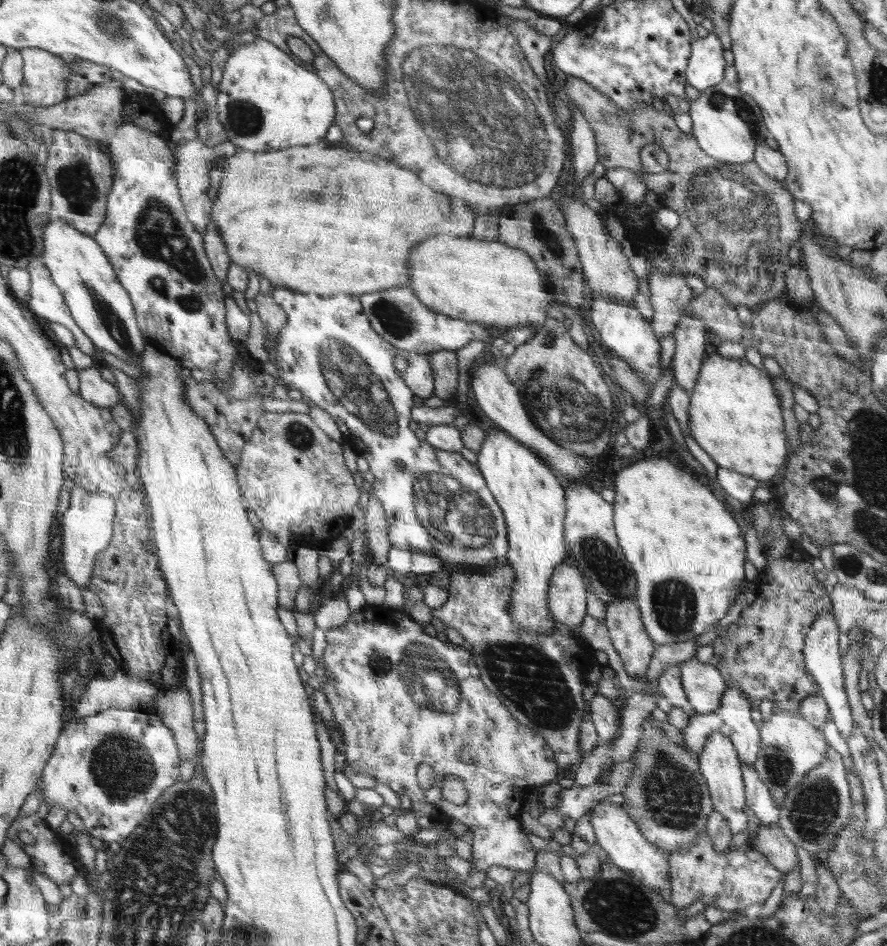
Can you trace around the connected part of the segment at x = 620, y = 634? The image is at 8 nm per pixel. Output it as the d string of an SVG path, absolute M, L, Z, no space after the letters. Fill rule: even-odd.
M623 599L607 606L604 624L608 627L610 640L616 649L618 658L622 660L624 668L629 676L643 676L650 664L650 658L654 652L655 641L647 633L646 626L643 624L642 611L632 599Z

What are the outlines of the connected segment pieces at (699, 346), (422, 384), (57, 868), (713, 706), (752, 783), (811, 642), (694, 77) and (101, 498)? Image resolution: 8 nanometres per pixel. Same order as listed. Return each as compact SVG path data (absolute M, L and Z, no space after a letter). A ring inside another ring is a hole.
M690 306L684 308L686 314L676 324L673 335L676 343L676 353L671 364L674 366L675 382L678 382L686 394L694 392L694 386L698 382L700 366L706 350L705 334L706 328L700 320L692 318Z
M412 353L407 358L407 365L404 380L408 388L422 399L432 398L435 395L435 379L428 356Z
M37 813L20 815L19 819L12 825L9 838L31 857L33 867L40 868L43 873L60 886L71 886L78 876L88 876L88 865L84 863L78 847L72 847L69 838L65 838L63 834L53 830L46 819L38 816ZM24 831L28 831L36 839L33 845L26 845L20 841L20 833Z
M694 657L679 667L682 687L697 713L710 714L722 707L727 681L715 665L702 663Z
M742 762L742 778L748 808L756 814L762 824L772 826L778 823L780 816L778 803L772 799L770 791L760 780L757 771L746 762Z
M821 615L818 620L816 620L815 625L811 628L811 631L807 635L807 646L803 651L803 655L806 657L804 659L804 666L811 673L814 680L817 682L820 695L825 699L827 706L829 707L829 714L834 720L834 724L838 727L839 733L842 738L850 738L852 736L852 730L854 730L855 720L852 716L852 711L848 703L847 693L845 690L843 668L841 663L840 646L838 645L839 640L839 629L837 623L834 621L832 615Z
M716 33L696 38L691 48L691 58L687 67L688 85L702 92L725 81L724 47Z
M77 485L70 491L71 505L60 517L63 524L64 564L67 574L82 589L90 590L98 556L110 547L114 538L118 506L116 499L108 493L95 493Z

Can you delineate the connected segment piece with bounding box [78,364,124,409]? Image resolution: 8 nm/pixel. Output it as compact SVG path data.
M100 364L92 365L78 372L80 376L81 395L96 404L97 407L114 408L124 401L116 384L108 382L100 371Z

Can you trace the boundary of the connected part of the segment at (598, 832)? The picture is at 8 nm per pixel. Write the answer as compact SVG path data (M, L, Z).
M606 799L600 801L592 809L590 823L594 827L596 843L605 850L609 859L633 878L640 880L650 890L664 897L667 901L670 890L670 865L668 865L668 853L656 846L649 844L638 826L632 822L632 818L622 807L610 804Z

